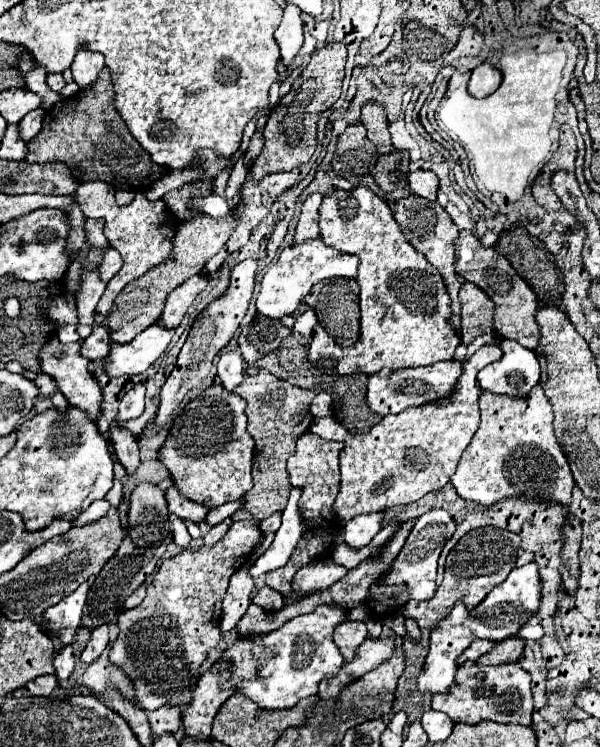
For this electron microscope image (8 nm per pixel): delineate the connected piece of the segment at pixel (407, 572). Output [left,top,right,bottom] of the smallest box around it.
[383,509,455,607]

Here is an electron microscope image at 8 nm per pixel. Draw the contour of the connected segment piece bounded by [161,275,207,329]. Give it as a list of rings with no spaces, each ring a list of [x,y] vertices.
[[[195,275],[195,277],[189,277],[177,289],[173,289],[167,297],[167,303],[165,303],[165,309],[163,309],[163,315],[161,315],[161,325],[169,327],[169,329],[177,329],[177,325],[181,323],[187,307],[193,303],[193,299],[205,287],[207,287],[207,277]]]

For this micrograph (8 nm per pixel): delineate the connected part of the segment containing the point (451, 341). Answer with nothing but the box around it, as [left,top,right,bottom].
[255,187,461,389]

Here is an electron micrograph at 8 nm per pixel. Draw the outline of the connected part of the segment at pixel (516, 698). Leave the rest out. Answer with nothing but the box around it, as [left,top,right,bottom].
[433,663,533,725]

